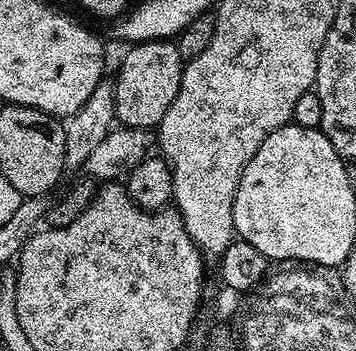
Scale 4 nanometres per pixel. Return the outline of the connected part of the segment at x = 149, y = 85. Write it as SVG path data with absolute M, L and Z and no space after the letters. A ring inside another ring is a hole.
M171 40L162 41L142 41L131 46L132 49L120 61L120 70L114 76L114 84L116 86L116 121L121 126L129 129L144 129L152 131L157 128L162 119L162 115L166 115L166 111L170 111L170 103L174 103L174 95L178 95L178 87L182 83L182 75L184 74L184 66L186 64L180 52Z

